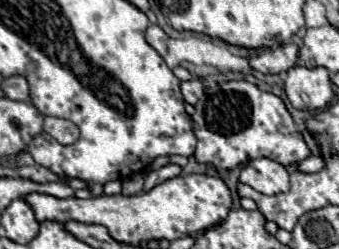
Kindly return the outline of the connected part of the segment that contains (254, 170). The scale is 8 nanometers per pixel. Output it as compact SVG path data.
M267 157L247 161L241 167L239 181L251 185L255 191L265 195L279 195L291 189L289 171L281 163Z

